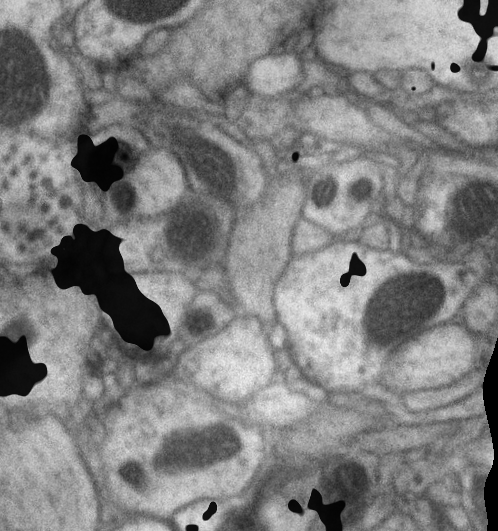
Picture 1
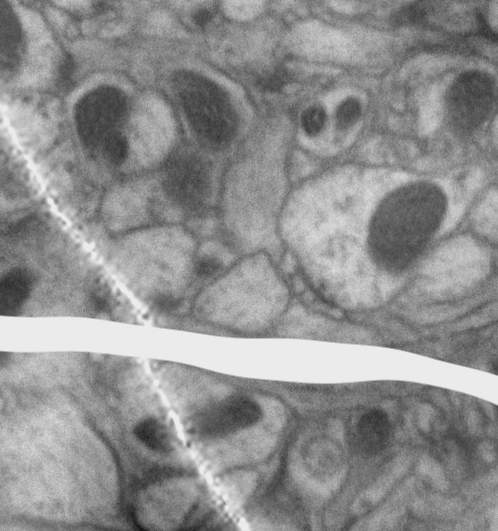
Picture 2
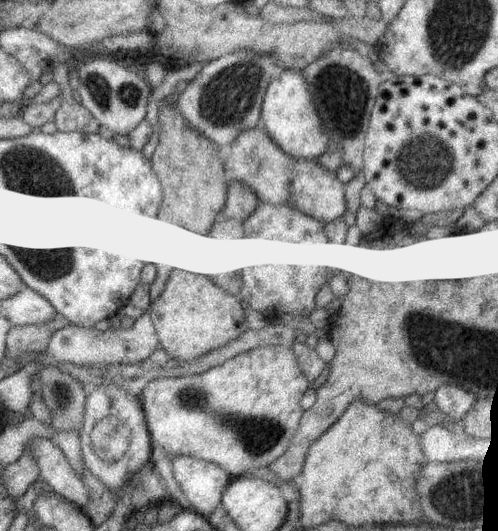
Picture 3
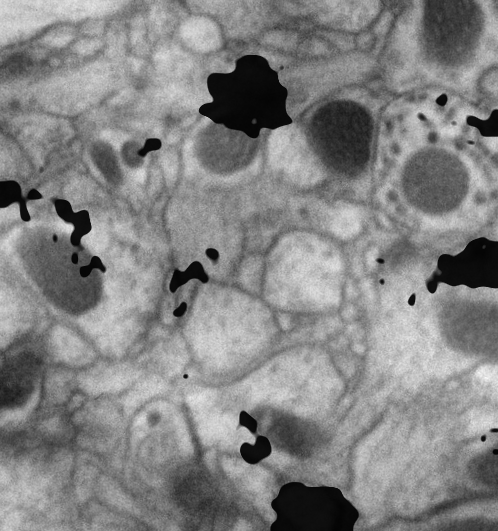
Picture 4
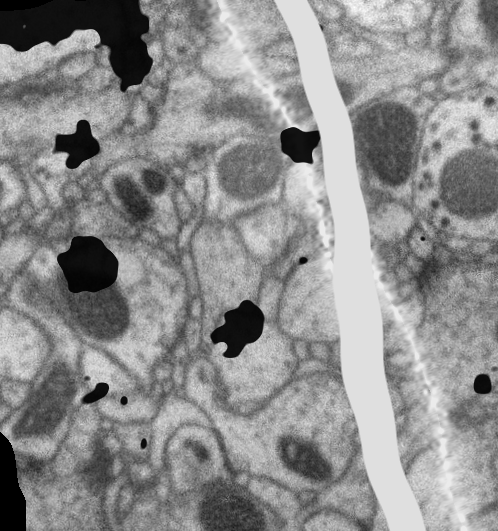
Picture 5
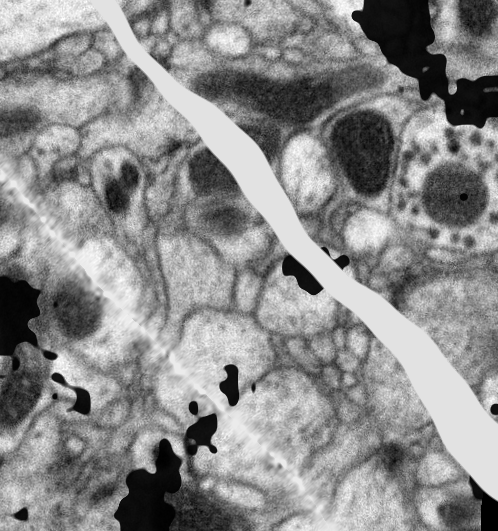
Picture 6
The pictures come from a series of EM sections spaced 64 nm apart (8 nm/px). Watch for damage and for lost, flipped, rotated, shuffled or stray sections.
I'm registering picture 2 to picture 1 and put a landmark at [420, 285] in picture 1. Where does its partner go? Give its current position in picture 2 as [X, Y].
[421, 197]

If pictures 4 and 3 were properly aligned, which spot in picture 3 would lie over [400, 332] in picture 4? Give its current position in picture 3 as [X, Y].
[368, 342]

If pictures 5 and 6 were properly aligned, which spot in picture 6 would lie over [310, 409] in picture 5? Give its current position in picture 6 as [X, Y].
[281, 403]

